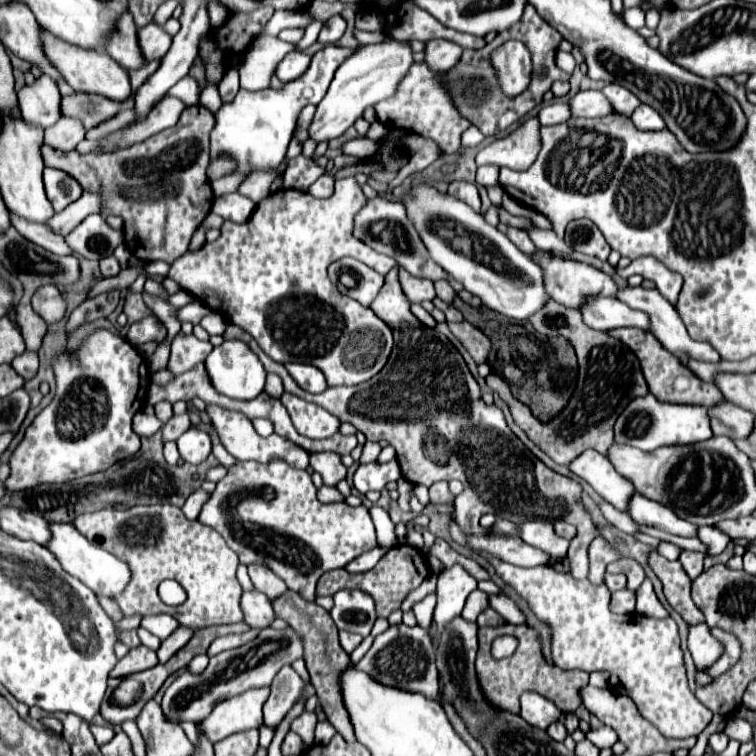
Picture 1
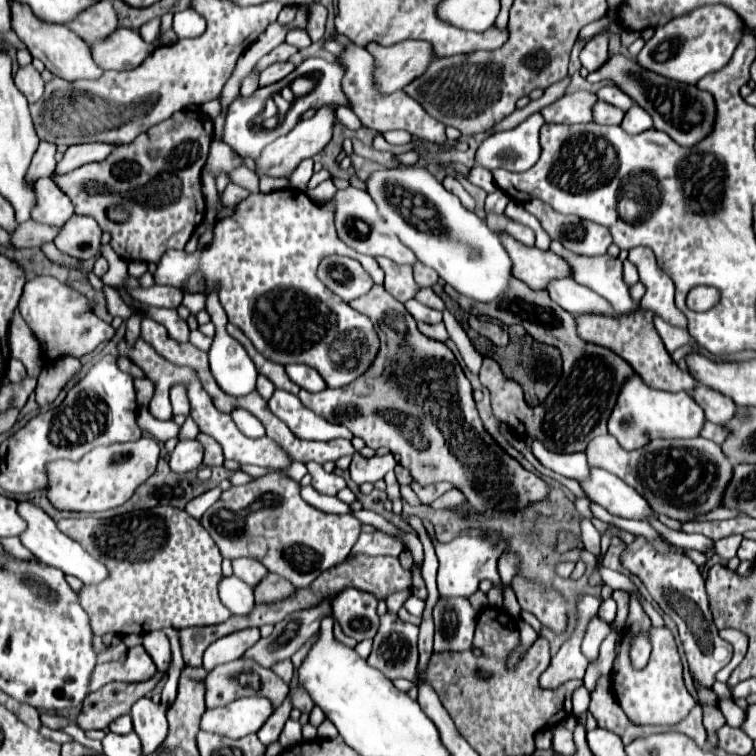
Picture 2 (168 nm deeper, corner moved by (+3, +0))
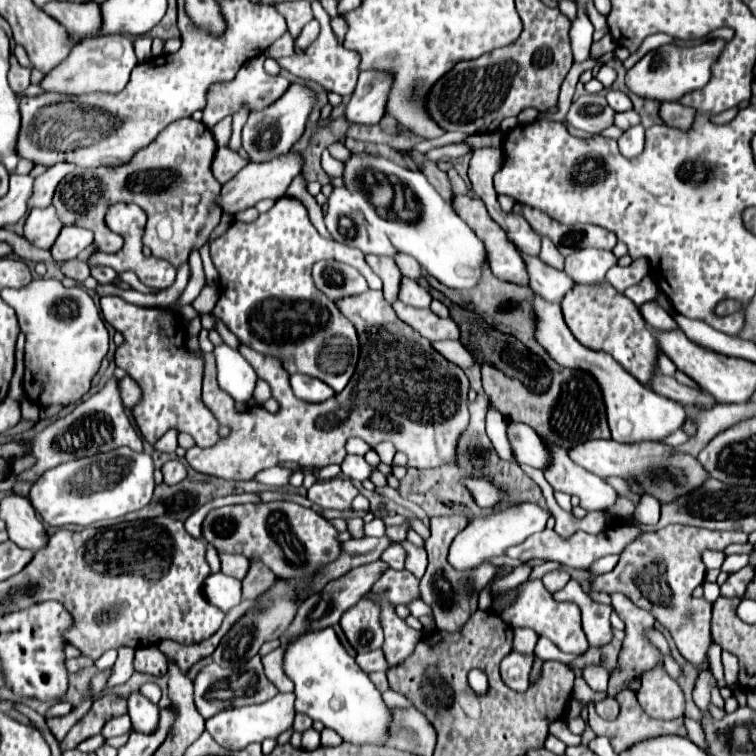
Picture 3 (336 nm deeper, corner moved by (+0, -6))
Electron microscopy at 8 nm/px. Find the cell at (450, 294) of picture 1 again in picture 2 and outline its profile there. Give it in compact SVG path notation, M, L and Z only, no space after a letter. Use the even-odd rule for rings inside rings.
M415 264L413 266L413 276L415 276L415 282L419 284L419 286L427 286L427 288L431 288L435 282L437 282L437 272L433 272L433 268L427 268L425 264Z

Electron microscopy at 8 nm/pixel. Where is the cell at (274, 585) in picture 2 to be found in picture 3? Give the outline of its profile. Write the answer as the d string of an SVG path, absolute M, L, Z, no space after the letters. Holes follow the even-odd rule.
M250 560L248 578L242 580L242 594L246 600L258 600L264 592L268 592L276 584L276 576L262 562Z

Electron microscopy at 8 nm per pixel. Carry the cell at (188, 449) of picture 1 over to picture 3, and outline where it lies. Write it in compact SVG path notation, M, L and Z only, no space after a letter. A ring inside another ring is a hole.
M170 460L162 466L162 474L164 474L164 482L168 484L176 484L176 482L182 482L186 476L188 476L188 468L182 460Z

